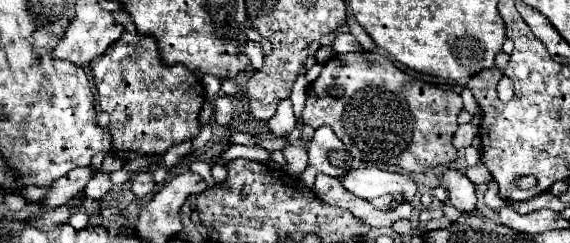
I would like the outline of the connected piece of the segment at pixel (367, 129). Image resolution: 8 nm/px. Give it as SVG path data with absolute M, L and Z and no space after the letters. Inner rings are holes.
M374 52L334 54L324 66L322 74L308 88L308 102L302 112L304 124L312 128L330 126L334 134L346 144L348 152L356 160L366 160L384 166L398 166L404 172L424 172L434 166L450 164L456 158L452 146L452 134L458 128L456 116L462 110L462 98L454 90L444 90L436 84L428 84L412 78L404 70L396 68L386 56ZM330 90L342 90L340 96L332 96Z

